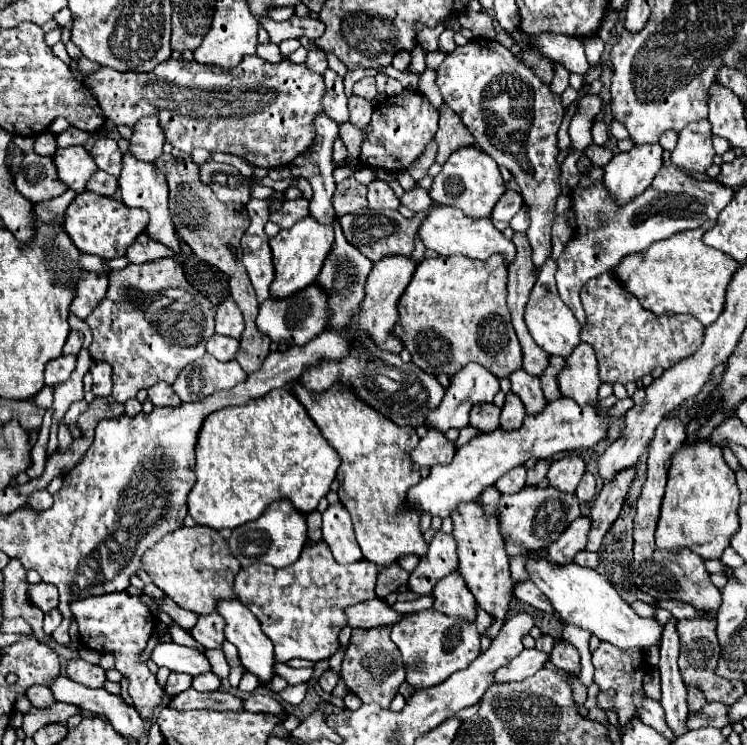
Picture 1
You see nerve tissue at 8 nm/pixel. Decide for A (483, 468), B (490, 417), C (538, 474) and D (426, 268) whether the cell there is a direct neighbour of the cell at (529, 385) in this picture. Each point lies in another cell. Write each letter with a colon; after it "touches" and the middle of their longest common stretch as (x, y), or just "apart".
A: touches (539, 412)
B: apart
C: apart
D: touches (514, 371)

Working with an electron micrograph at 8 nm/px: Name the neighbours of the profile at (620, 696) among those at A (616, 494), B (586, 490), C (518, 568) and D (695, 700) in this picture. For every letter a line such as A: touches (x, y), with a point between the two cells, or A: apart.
A: apart
B: apart
C: apart
D: apart

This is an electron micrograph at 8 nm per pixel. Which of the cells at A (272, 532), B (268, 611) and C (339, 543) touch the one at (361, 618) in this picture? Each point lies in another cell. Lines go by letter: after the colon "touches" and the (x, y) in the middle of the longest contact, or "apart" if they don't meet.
A: apart
B: touches (354, 604)
C: apart

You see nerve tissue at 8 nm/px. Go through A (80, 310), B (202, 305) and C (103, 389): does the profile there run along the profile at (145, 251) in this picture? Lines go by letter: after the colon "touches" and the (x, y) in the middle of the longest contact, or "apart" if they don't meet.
A: apart
B: touches (152, 260)
C: apart

